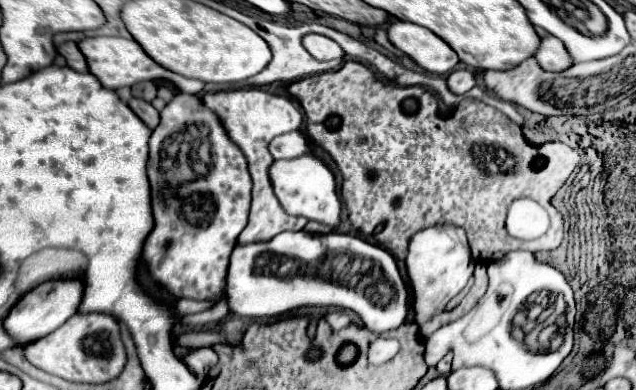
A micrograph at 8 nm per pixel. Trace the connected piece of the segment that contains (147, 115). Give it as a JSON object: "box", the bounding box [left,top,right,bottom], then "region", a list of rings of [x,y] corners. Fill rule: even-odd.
{"box":[128,99,160,129],"region":[[[132,99],[132,101],[128,101],[128,105],[130,105],[130,109],[146,123],[146,127],[156,129],[156,125],[158,125],[158,121],[160,121],[160,113],[152,107],[152,103],[142,101],[142,99]]]}

